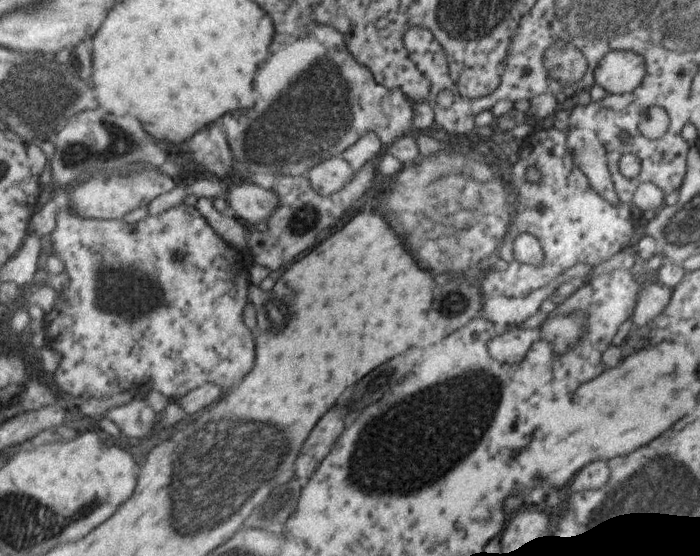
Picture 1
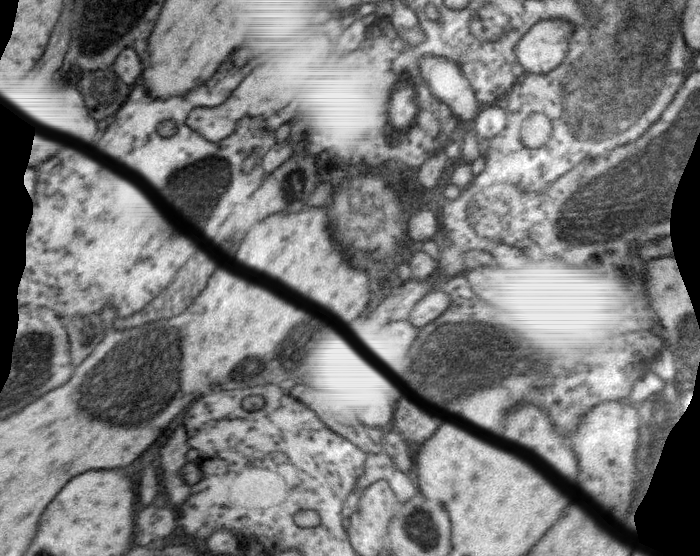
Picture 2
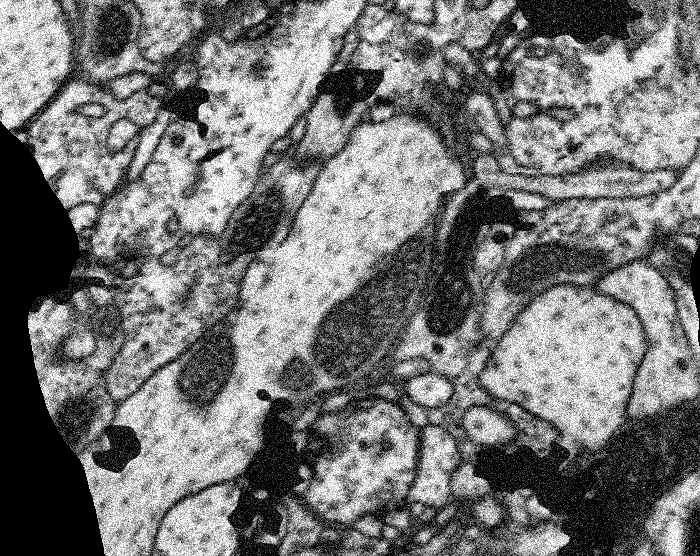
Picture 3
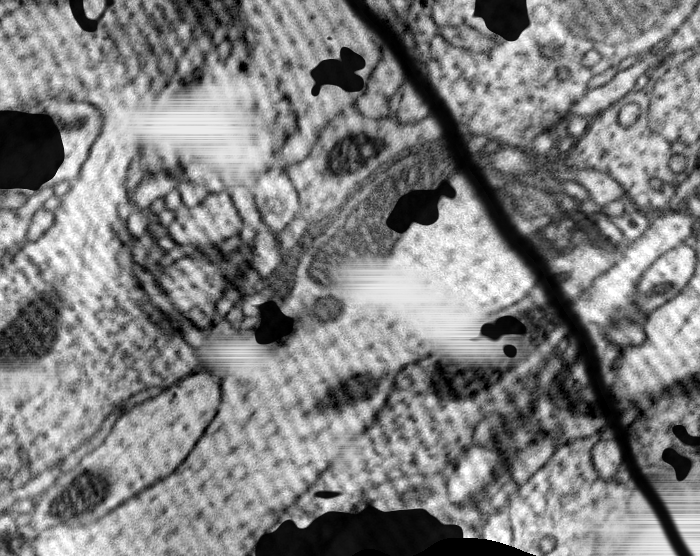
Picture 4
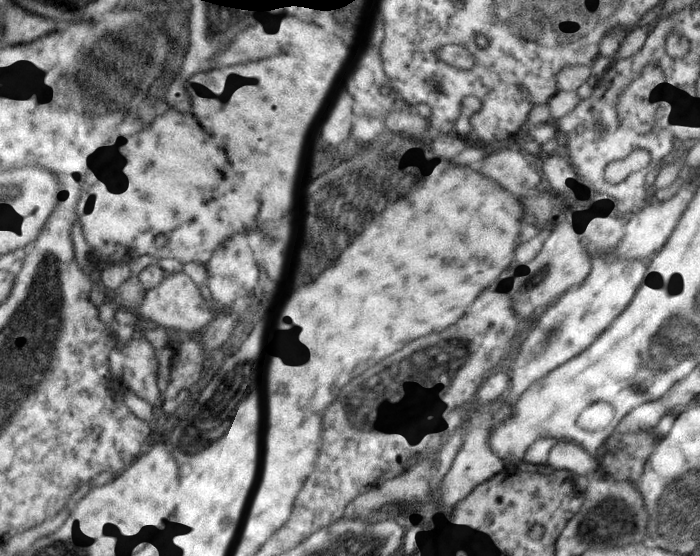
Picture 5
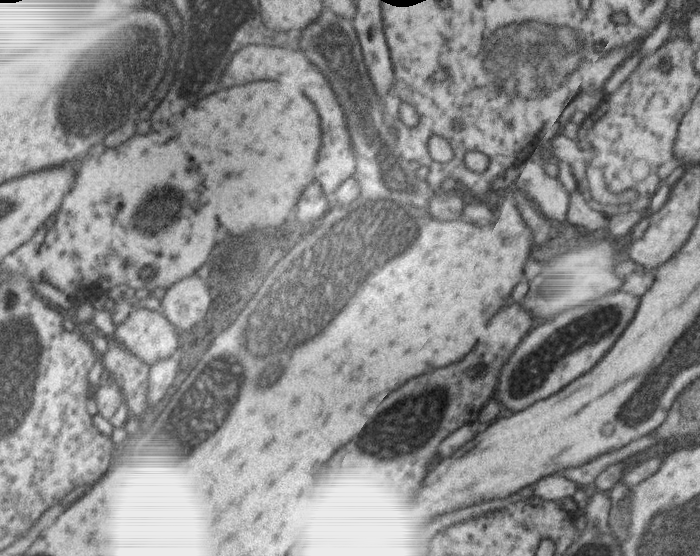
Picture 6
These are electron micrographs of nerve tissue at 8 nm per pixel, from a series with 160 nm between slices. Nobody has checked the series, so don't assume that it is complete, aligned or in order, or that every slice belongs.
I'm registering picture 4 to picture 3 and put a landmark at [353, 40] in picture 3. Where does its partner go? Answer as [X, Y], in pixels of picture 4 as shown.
[599, 265]

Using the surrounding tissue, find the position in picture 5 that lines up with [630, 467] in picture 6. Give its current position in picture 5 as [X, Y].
[640, 435]

